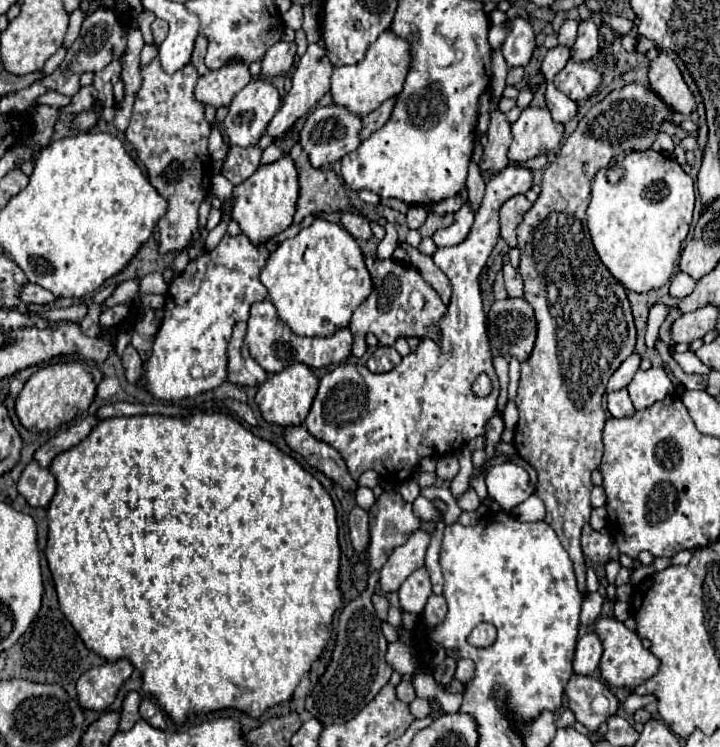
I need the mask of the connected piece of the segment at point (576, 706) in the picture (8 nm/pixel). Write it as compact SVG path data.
M572 675L572 679L566 683L564 687L564 695L568 699L568 707L574 713L576 721L580 721L588 731L596 731L600 723L606 721L606 715L600 715L592 711L592 699L596 695L604 695L610 703L608 709L608 717L614 715L618 711L618 699L616 695L610 691L610 687L606 683L602 683L602 679L594 677L594 675Z

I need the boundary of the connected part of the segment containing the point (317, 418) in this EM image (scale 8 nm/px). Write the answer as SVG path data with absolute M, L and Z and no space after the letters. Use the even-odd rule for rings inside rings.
M510 163L486 183L486 195L470 235L460 245L438 249L432 255L452 283L452 301L440 323L442 337L438 343L420 341L418 349L390 373L378 375L364 365L340 365L320 379L318 395L304 423L316 439L342 455L354 479L366 469L374 469L390 483L406 481L420 459L454 453L484 433L484 425L496 409L500 383L492 367L478 279L500 237L498 209L510 197L526 193L532 183L532 169ZM480 373L486 373L492 381L492 391L486 397L478 397L472 391L472 383Z

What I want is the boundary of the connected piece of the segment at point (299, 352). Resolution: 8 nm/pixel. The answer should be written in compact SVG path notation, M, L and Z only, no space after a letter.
M258 301L250 309L250 319L248 319L248 333L244 337L244 343L250 349L250 355L268 371L268 373L278 373L286 365L292 365L292 359L298 363L306 363L312 369L326 367L332 363L340 363L350 355L350 345L352 345L352 333L348 329L338 329L332 337L300 337L292 333L292 329L280 321L276 315L276 309L270 301Z

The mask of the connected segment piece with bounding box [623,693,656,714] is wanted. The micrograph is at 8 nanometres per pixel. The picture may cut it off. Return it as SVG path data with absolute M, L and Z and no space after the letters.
M630 693L627 699L624 702L624 710L627 713L633 714L638 709L645 707L647 704L656 700L655 695L645 695L640 696L636 695L635 693Z

